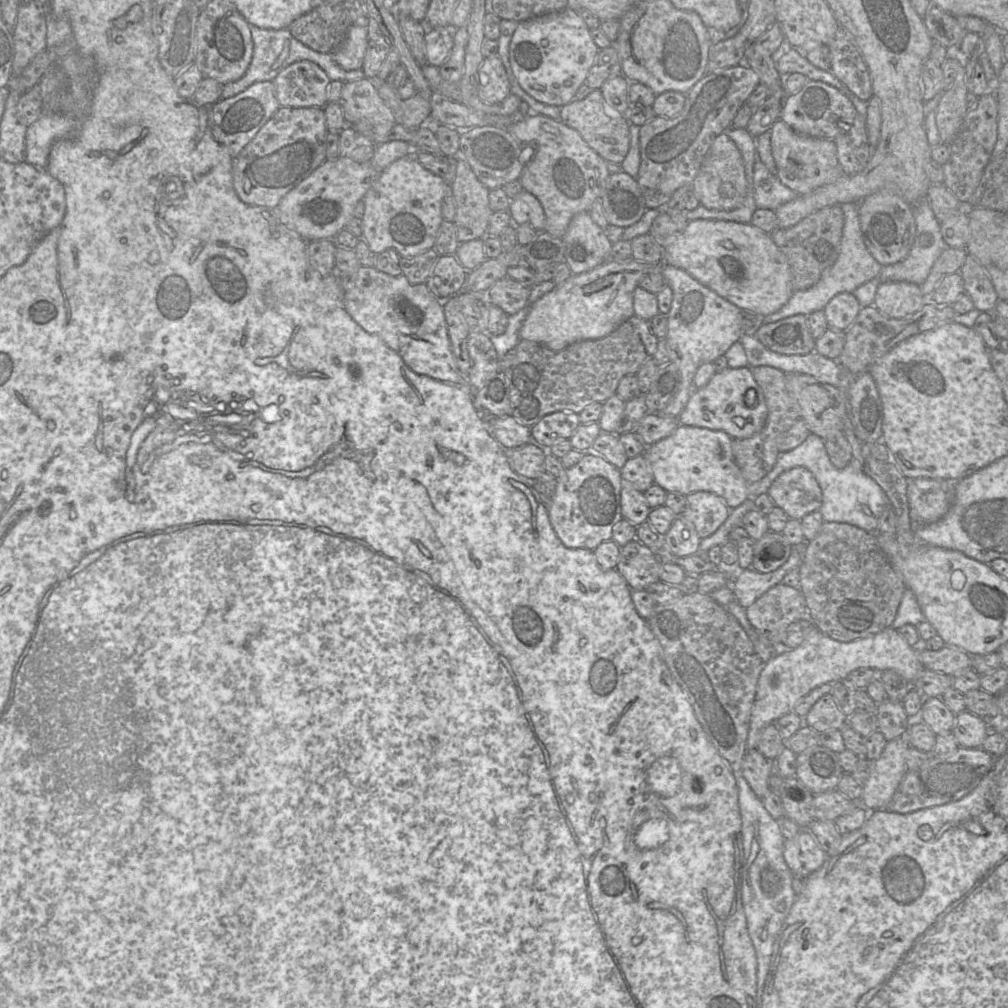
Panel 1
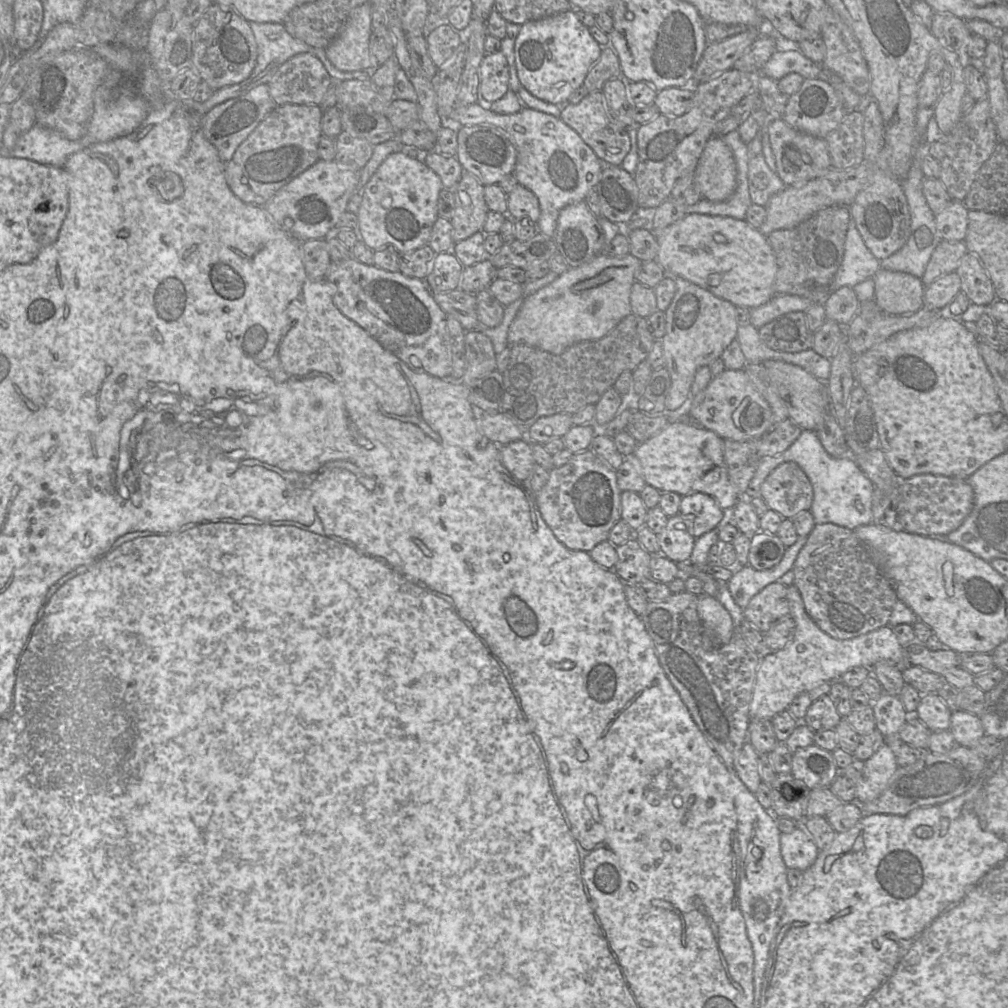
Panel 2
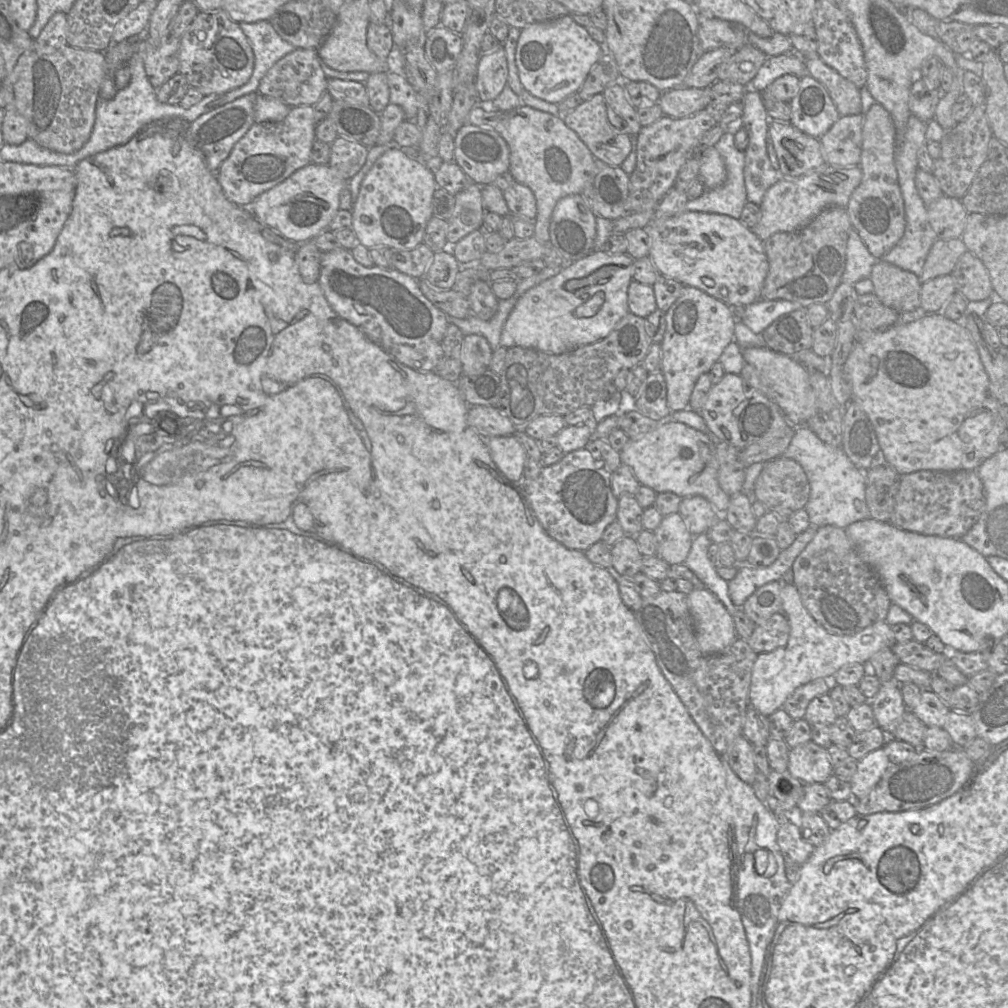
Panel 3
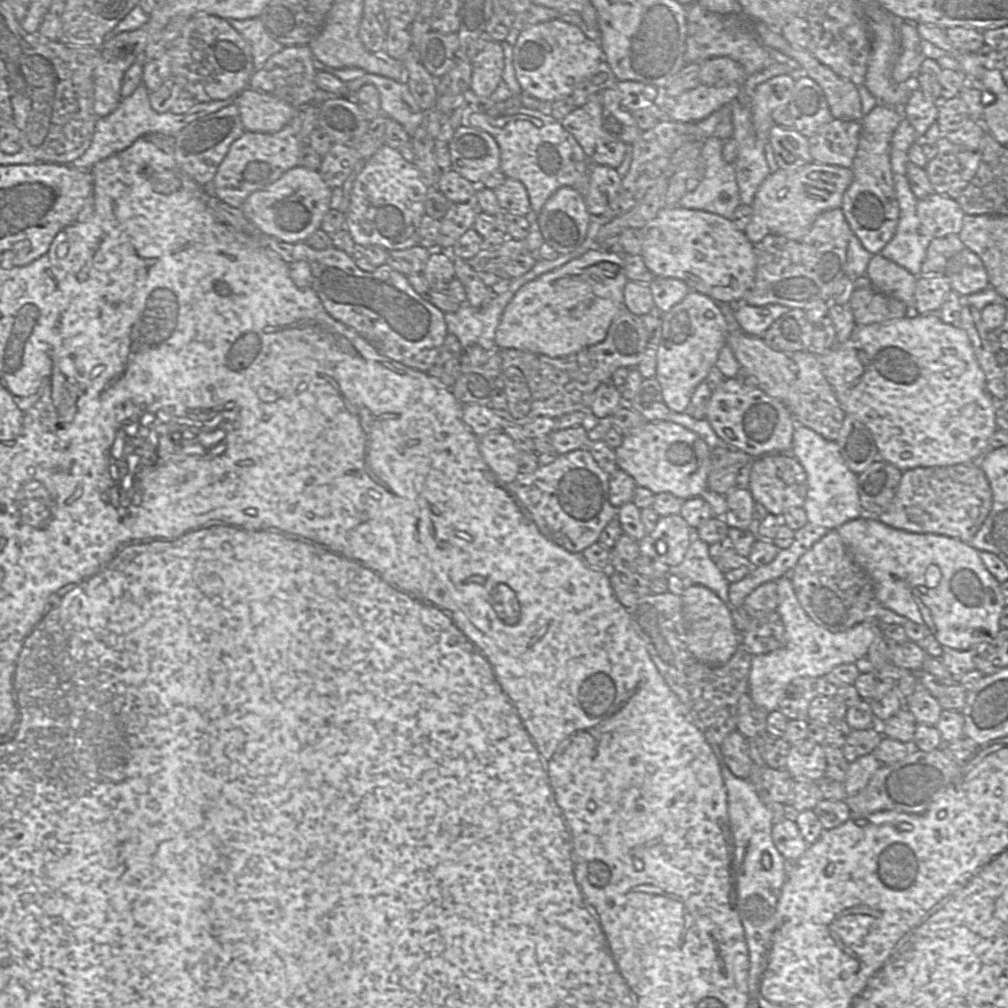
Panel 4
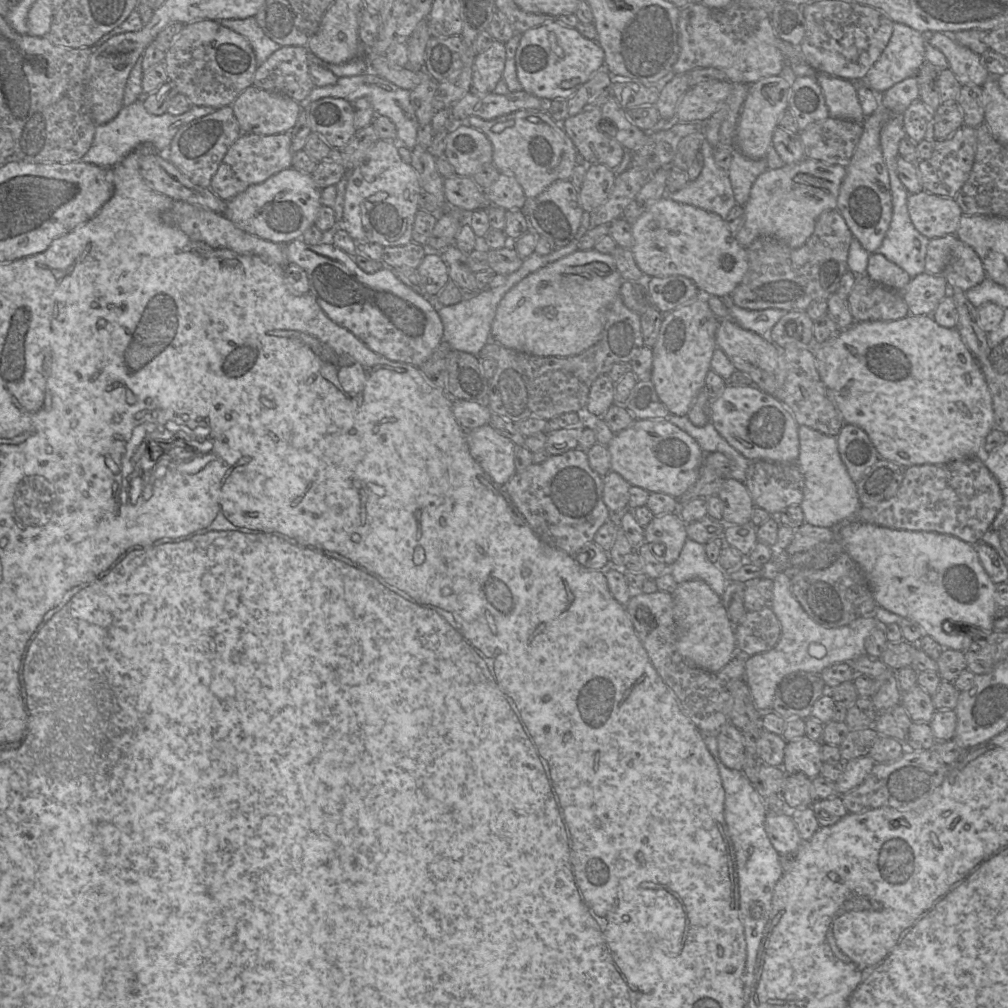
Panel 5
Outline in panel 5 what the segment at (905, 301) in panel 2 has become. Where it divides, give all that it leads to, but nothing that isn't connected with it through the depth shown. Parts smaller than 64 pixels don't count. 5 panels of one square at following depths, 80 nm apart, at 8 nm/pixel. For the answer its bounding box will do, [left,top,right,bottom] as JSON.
[866,252,912,292]

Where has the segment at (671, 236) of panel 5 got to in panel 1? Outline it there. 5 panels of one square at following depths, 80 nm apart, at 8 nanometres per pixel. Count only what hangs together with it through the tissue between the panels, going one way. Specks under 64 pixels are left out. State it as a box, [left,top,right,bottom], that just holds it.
[663,219,794,316]

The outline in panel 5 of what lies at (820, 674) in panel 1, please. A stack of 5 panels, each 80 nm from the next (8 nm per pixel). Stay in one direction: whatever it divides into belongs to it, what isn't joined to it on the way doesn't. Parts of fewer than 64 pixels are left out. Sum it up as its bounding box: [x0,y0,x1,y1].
[745,573,885,712]

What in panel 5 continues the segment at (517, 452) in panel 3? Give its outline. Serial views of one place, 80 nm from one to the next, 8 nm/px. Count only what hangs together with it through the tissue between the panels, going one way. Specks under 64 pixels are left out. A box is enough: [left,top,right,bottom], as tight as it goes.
[466,424,516,486]

